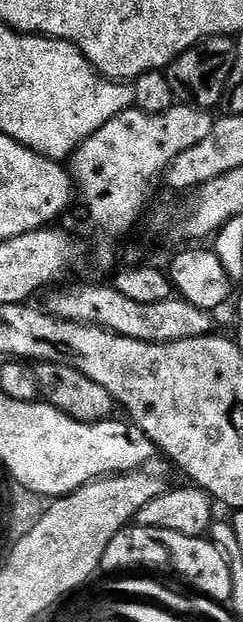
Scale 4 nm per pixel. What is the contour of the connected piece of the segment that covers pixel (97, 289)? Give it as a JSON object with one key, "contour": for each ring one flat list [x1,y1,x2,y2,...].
{"contour":[[111,284,72,285,65,293,51,293,42,302,43,308,51,317,83,325,97,325,112,333,146,343,178,343,182,339,207,337,213,332,213,314,202,307,194,307,194,303,180,300,176,295,162,303,133,303,126,299,126,295,118,295,118,291]]}

